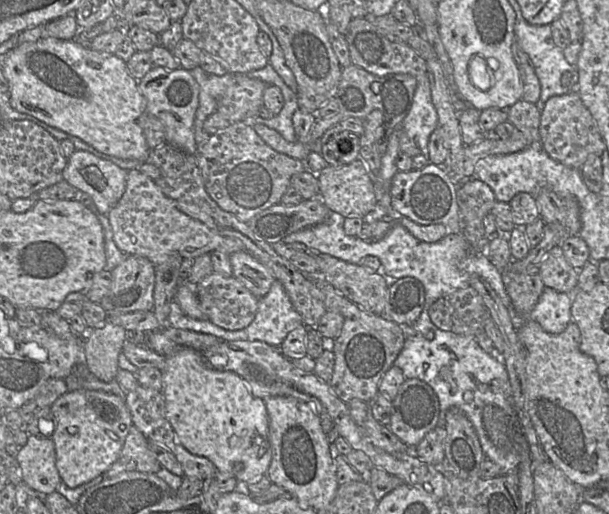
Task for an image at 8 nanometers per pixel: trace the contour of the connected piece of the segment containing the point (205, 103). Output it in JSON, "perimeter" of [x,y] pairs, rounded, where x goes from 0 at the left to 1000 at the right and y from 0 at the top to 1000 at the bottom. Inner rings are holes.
{"perimeter":[[[328,128],[312,136],[314,146],[327,165],[327,202],[319,233],[319,265],[323,282],[335,282],[343,263],[333,251],[333,239],[356,214],[358,198],[368,187],[373,171],[386,161],[386,144],[351,146],[337,140]]]}

